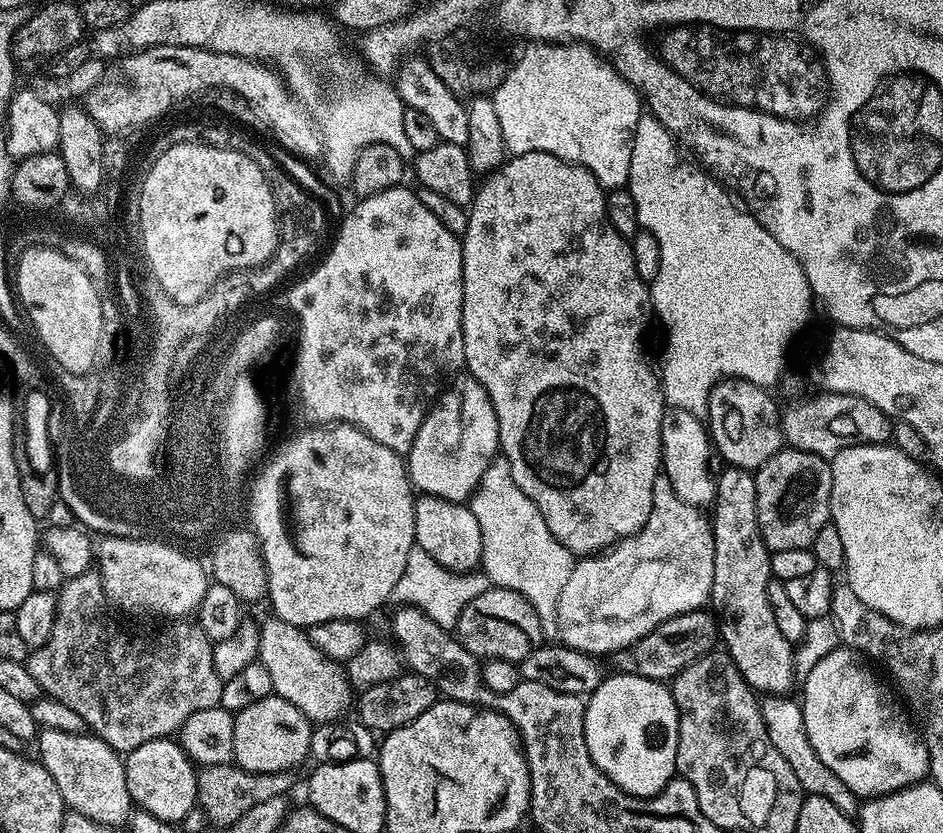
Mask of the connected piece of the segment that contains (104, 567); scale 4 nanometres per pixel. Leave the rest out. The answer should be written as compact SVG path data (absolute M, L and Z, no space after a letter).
M105 535L100 541L94 548L94 560L98 565L100 584L104 587L104 599L113 609L116 607L132 616L161 616L172 621L195 613L210 583L205 565L203 568L194 557L163 544L168 542L160 538L129 539L126 535Z

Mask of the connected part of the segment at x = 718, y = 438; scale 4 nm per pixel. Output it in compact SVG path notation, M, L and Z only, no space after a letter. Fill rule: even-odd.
M725 378L710 390L706 427L711 443L720 451L725 465L755 470L761 468L774 454L785 447L784 432L780 429L781 409L776 409L771 391L749 380ZM720 396L728 396L720 408Z

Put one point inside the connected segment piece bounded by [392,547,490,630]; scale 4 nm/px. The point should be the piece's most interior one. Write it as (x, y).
(442, 595)

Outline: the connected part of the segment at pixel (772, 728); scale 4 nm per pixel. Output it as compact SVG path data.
M768 694L759 701L762 722L766 726L766 734L770 734L770 742L774 742L774 750L778 750L778 754L782 754L786 762L790 762L794 778L798 778L807 795L830 798L830 802L834 802L838 810L849 814L855 813L858 798L852 793L850 786L846 786L846 782L842 782L842 778L838 778L838 774L834 774L834 770L830 770L830 766L826 766L826 762L822 762L818 754L814 754L814 746L810 746L806 734L803 707L797 701L795 704L790 697L788 694Z

